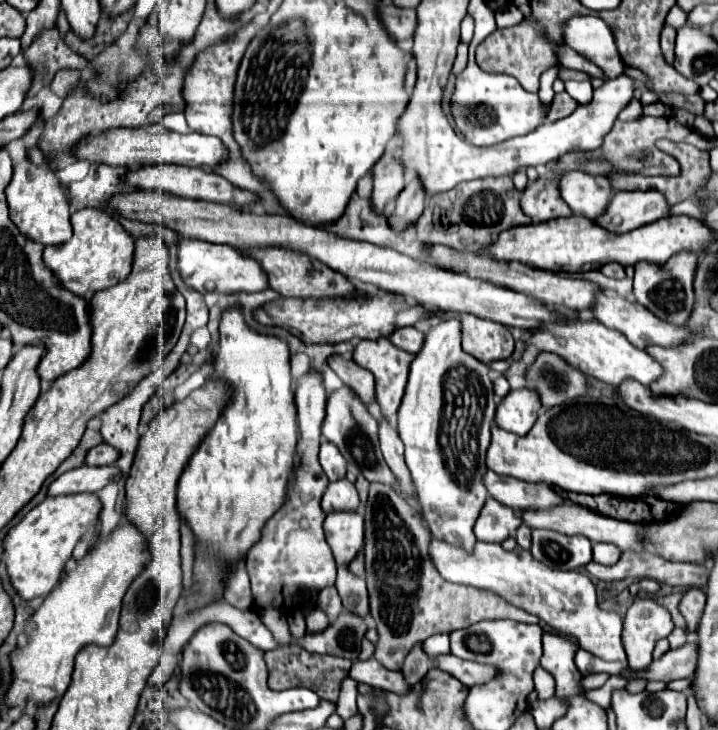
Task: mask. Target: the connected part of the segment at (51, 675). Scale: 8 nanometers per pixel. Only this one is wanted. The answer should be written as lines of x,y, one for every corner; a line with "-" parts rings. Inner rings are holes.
126,520
110,534
108,540
98,542
72,570
66,570
58,588
46,596
44,604
34,612
36,630
28,636
28,644
12,652
14,680
6,694
10,708
34,700
48,704
64,696
74,670
74,656
84,644
110,646
116,638
122,598
130,582
146,566
144,536

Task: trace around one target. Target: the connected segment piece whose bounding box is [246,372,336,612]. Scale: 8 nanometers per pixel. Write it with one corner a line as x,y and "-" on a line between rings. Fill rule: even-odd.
318,372
304,374
296,390
300,464
296,466
292,490
288,494
286,504
266,522
260,542
254,544
246,560
246,570
250,574
250,586
254,594
254,606
258,610
262,610
262,606
278,606
278,608
282,606
284,612
292,612
298,606
298,594
302,590
320,592
322,588
334,586
336,582
336,562
324,540
324,530
322,530
322,522
326,514
320,508
322,494
330,484
318,462
324,406
326,406
326,396
324,396
322,374

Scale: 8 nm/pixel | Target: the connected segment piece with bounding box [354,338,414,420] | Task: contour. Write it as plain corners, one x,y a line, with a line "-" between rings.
378,338
378,340
360,340
360,344
354,348
354,362
366,370
370,370
376,378
376,400
382,408
382,416
388,420
390,416
394,416
400,408
402,396
404,396
404,388
408,382
408,370
410,370
410,362
414,360
414,354
408,354
400,348
396,348
394,344
390,344
388,338

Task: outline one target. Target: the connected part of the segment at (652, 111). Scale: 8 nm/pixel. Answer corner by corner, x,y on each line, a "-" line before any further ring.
664,102
644,106
644,116
670,116
670,114
672,114
672,108

